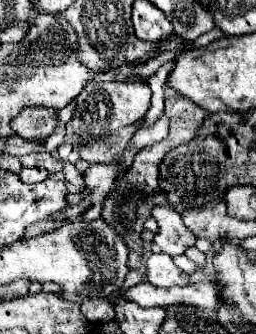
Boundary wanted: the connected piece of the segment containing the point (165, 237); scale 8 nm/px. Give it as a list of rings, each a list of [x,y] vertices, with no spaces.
[[[157,206],[153,208],[151,214],[159,222],[159,228],[161,228],[151,242],[153,252],[165,252],[169,256],[177,256],[177,254],[183,254],[185,248],[195,244],[195,236],[183,224],[181,214],[177,214],[173,208]]]

